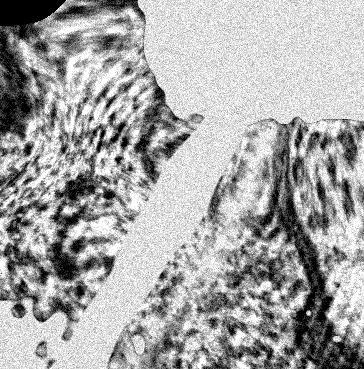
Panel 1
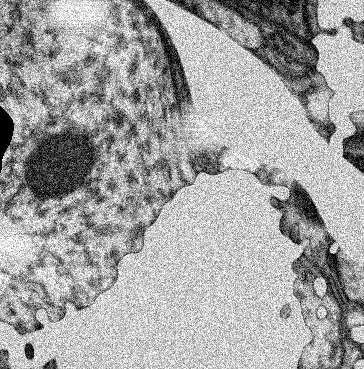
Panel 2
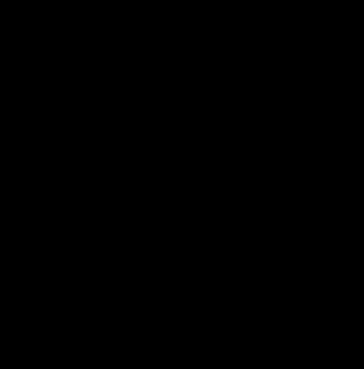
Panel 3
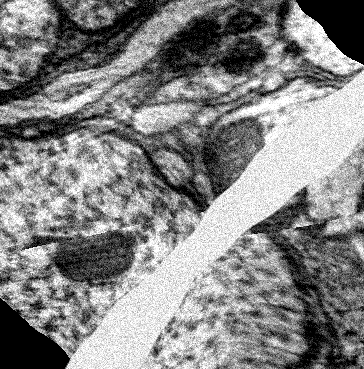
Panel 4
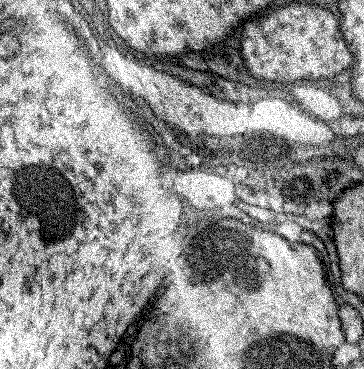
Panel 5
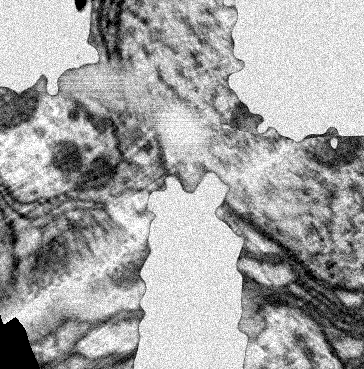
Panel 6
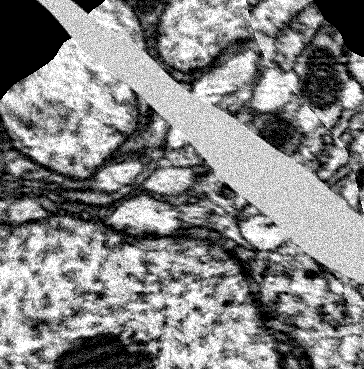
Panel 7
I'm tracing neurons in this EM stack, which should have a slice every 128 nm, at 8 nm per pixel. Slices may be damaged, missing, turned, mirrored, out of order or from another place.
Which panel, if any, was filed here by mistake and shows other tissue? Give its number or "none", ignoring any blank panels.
1

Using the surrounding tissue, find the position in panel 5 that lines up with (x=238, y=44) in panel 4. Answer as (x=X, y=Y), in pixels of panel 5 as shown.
(x=300, y=177)

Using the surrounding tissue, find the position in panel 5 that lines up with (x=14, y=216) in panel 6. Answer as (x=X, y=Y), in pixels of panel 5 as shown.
(x=328, y=242)

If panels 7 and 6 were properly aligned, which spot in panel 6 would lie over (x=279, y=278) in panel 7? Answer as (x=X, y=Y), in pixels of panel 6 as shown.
(x=135, y=145)

